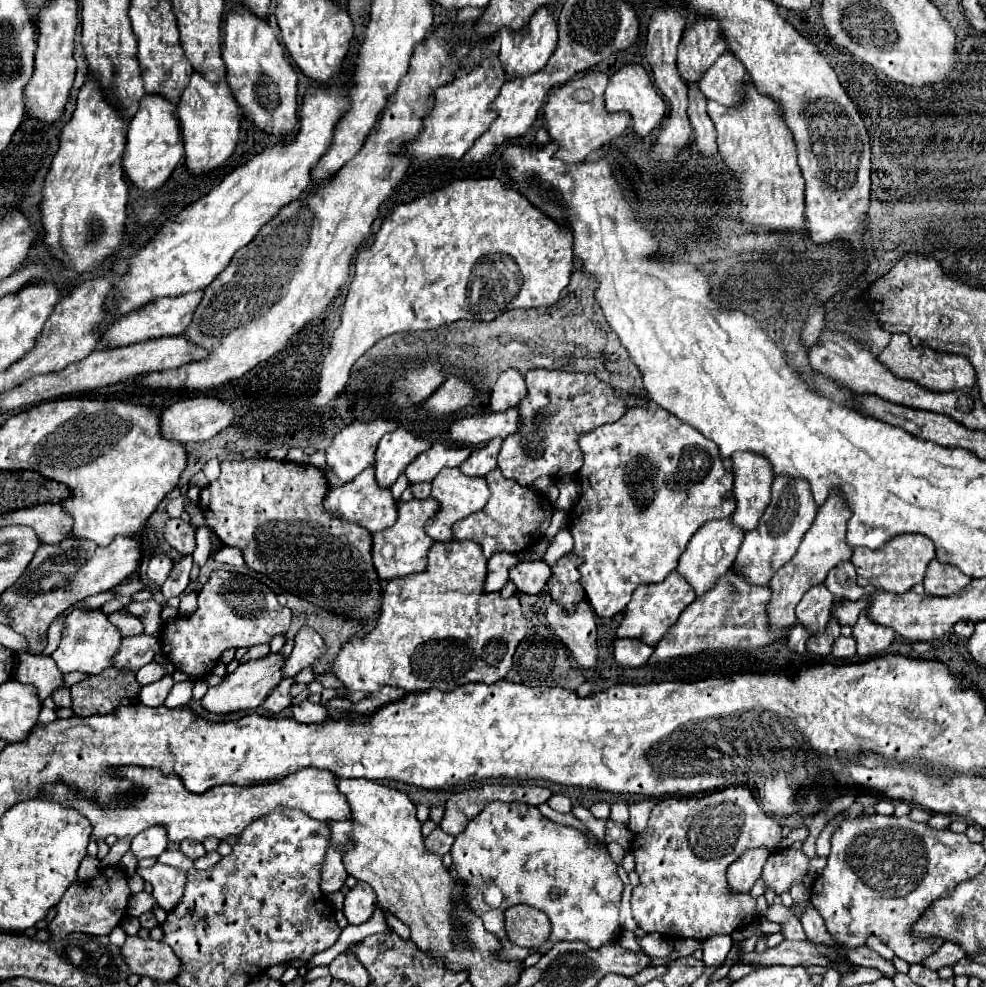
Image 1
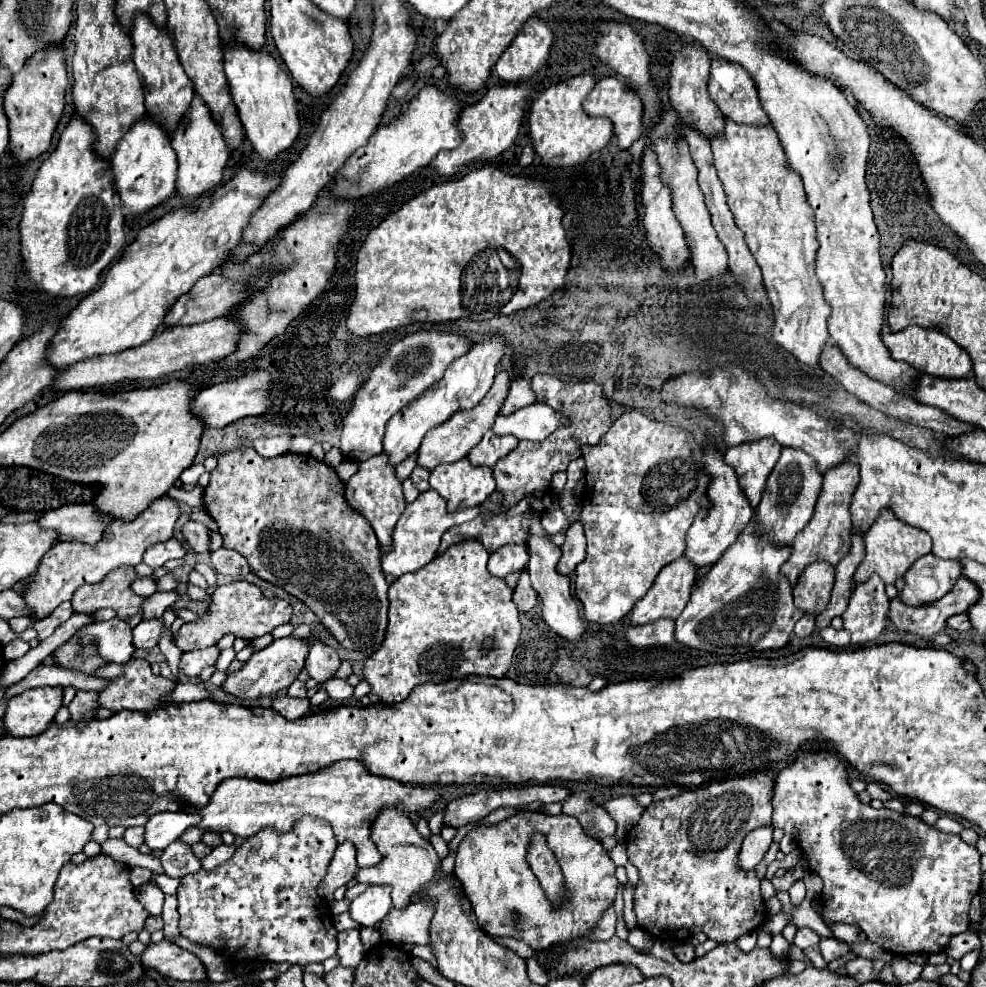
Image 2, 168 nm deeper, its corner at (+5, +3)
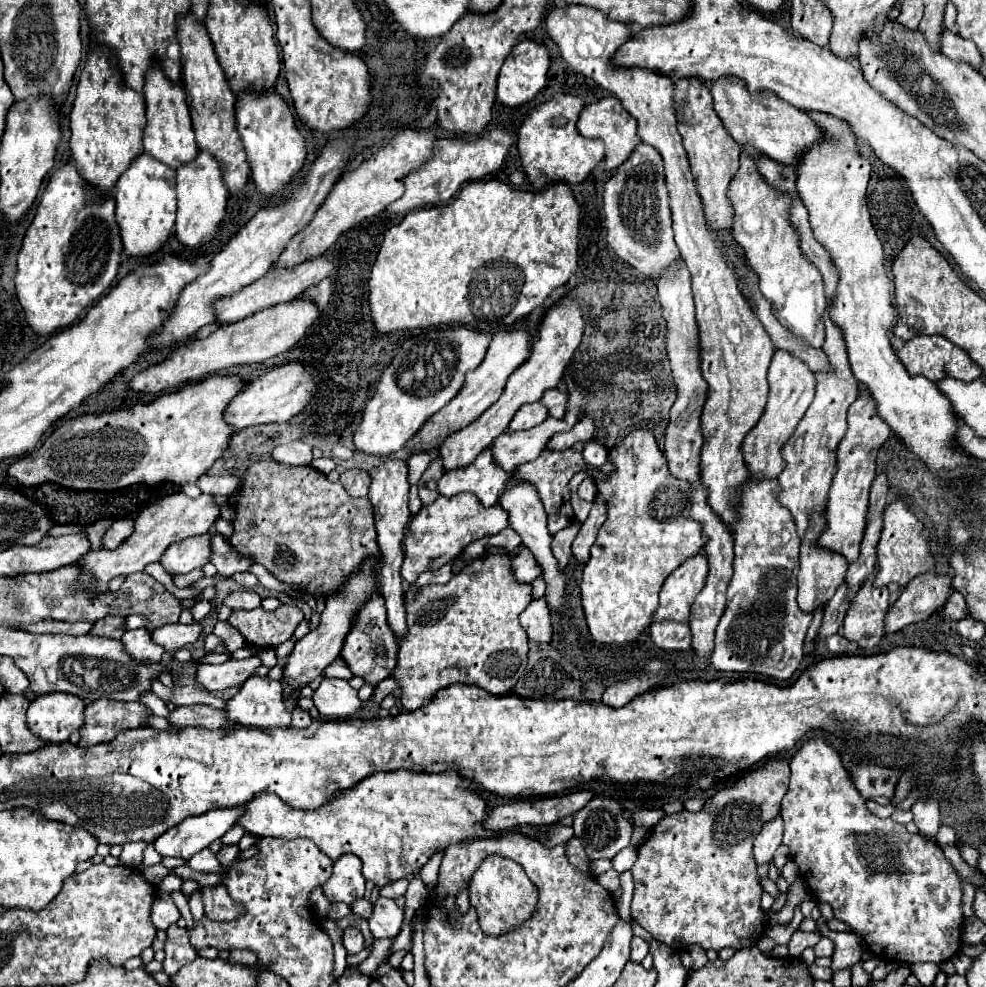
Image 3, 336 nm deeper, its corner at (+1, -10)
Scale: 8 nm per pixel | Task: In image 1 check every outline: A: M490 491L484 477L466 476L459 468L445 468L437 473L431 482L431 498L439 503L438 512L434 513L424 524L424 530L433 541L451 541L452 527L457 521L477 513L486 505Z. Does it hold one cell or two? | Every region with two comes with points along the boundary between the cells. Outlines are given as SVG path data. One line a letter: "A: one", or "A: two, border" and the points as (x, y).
A: one

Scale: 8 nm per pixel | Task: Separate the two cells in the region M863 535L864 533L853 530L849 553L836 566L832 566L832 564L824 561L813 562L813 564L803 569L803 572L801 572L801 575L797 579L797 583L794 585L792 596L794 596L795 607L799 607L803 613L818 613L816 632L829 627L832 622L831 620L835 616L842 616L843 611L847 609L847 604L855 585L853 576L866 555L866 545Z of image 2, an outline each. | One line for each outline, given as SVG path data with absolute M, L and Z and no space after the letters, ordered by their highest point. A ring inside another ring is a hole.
M852 531L852 543L849 553L834 566L834 586L826 608L818 613L816 618L816 632L829 627L832 622L831 620L835 616L842 616L843 611L847 609L847 604L855 585L853 576L866 555L866 545L863 535L864 533L859 531Z
M824 561L813 562L813 564L803 569L797 583L794 585L792 596L794 596L795 607L799 607L803 613L822 612L831 597L834 582L835 568L832 564Z

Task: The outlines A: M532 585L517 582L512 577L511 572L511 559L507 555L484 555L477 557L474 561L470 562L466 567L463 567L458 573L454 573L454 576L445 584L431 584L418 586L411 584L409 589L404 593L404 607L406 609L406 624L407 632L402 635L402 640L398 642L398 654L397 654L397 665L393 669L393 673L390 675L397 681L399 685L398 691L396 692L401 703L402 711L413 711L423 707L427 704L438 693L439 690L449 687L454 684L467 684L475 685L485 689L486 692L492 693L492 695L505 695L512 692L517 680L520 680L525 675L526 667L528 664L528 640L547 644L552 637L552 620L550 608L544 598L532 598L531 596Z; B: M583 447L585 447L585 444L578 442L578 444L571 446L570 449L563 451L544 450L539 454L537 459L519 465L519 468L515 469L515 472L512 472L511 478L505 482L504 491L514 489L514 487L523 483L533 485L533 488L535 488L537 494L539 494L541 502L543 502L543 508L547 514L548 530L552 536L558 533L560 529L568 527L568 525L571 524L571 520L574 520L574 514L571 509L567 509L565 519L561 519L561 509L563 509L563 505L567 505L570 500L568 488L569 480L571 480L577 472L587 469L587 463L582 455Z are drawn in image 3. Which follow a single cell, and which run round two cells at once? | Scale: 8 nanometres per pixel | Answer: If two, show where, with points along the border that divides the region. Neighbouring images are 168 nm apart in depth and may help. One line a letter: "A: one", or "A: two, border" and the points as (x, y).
A: two, border (532, 598), (518, 614), (518, 623), (525, 631), (528, 639)
B: one

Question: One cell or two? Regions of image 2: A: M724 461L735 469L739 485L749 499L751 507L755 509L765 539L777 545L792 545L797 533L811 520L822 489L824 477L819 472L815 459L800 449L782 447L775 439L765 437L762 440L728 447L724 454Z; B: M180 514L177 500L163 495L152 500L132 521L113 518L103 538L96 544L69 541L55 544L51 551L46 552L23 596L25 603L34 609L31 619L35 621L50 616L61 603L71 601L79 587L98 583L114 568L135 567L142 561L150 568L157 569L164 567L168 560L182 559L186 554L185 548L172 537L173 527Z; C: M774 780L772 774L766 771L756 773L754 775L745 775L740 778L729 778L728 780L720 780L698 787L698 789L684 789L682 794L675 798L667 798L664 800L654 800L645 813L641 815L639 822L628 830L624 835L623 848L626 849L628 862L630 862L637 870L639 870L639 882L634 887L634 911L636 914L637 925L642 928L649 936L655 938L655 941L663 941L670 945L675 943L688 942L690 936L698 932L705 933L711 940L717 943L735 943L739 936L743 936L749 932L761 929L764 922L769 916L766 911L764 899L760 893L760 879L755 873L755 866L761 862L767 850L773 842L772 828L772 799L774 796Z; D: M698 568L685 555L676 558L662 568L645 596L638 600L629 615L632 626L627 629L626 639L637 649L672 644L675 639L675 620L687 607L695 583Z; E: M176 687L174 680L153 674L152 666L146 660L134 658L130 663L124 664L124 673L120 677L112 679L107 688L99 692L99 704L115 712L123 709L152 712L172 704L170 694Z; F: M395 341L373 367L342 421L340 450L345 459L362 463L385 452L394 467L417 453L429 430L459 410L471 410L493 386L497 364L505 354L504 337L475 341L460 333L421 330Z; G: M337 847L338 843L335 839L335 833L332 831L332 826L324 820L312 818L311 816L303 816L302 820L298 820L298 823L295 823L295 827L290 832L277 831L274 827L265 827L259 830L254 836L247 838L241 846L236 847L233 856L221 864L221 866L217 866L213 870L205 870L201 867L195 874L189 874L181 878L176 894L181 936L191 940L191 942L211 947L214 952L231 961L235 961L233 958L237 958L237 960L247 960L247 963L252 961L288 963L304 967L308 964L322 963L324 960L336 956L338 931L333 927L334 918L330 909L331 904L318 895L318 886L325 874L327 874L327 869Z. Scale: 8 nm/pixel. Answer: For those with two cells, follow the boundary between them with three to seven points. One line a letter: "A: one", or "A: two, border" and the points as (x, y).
A: two, border (782, 447), (778, 459), (766, 478), (755, 510)
B: two, border (171, 537), (165, 541), (152, 544), (144, 552), (142, 561)
C: two, border (771, 825), (763, 824), (755, 827), (741, 842), (737, 862), (744, 869), (753, 869)
D: two, border (674, 620), (669, 617), (660, 617), (646, 623), (632, 625)
E: one
F: two, border (473, 342), (444, 370), (437, 381), (388, 420), (382, 440), (384, 450)
G: one

